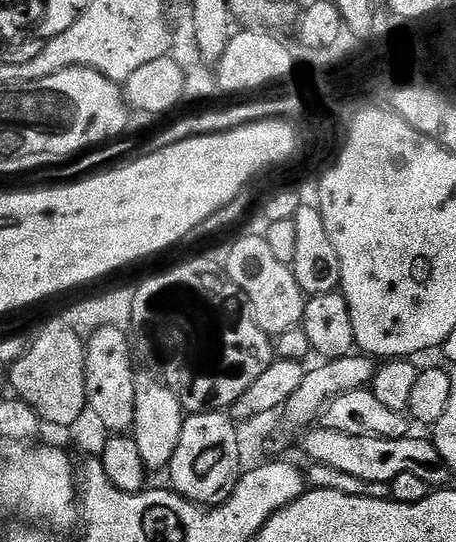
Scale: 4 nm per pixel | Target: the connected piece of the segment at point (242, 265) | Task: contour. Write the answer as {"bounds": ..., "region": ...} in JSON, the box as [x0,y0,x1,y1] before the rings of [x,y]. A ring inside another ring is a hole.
{"bounds":[224,234,308,338],"region":[[[247,234],[241,236],[231,246],[230,253],[226,256],[226,264],[224,260],[224,271],[232,282],[236,282],[236,286],[240,286],[240,290],[244,290],[252,306],[252,314],[256,322],[260,322],[260,330],[277,338],[301,325],[308,297],[300,290],[300,282],[296,282],[293,267],[274,257],[266,238]]]}

